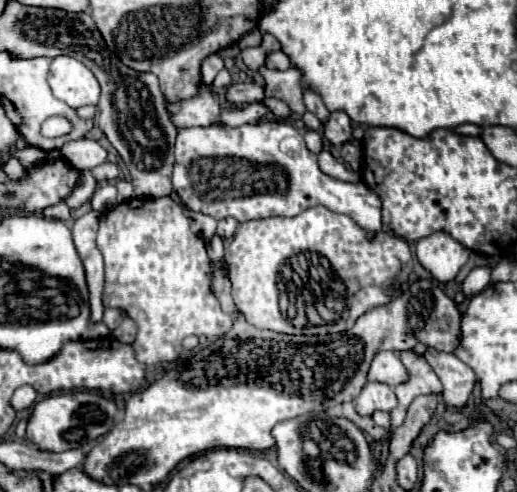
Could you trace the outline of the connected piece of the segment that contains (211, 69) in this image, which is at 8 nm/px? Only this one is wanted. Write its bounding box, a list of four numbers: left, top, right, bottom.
[201,54,223,86]

